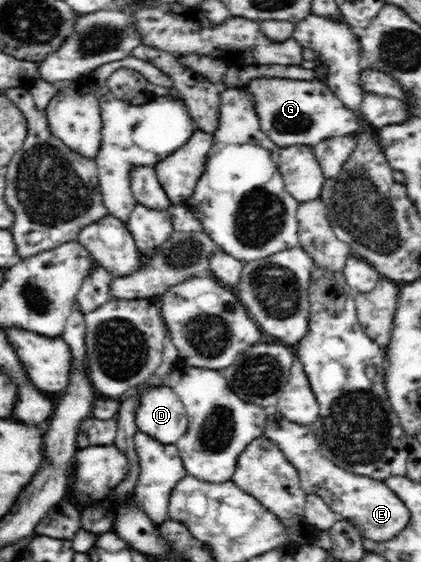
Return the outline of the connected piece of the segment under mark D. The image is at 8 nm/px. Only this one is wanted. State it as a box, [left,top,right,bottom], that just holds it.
[135,386,189,445]

